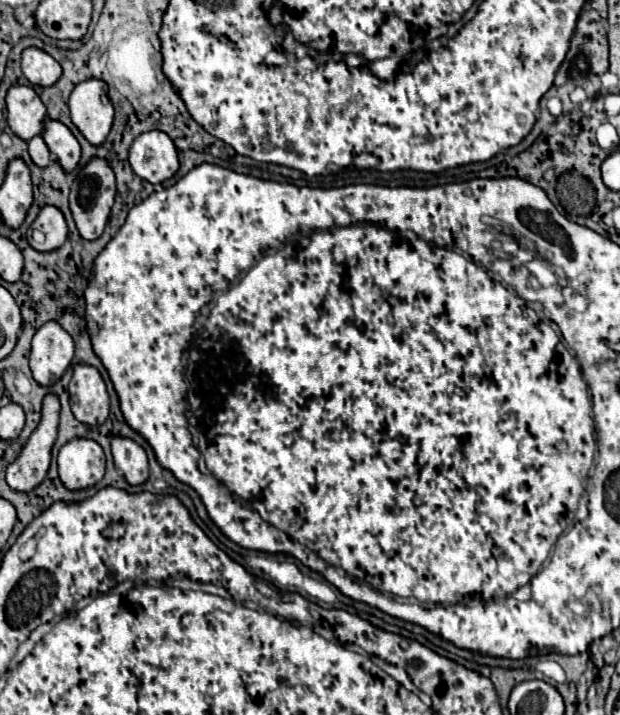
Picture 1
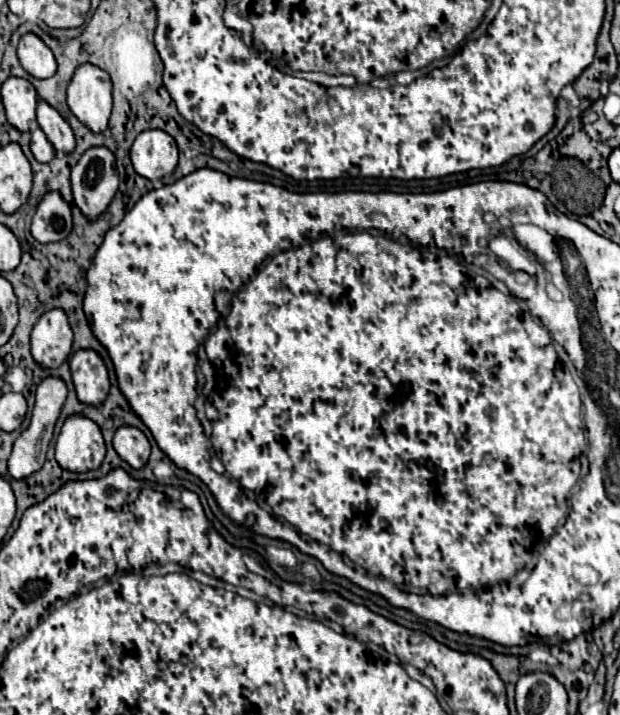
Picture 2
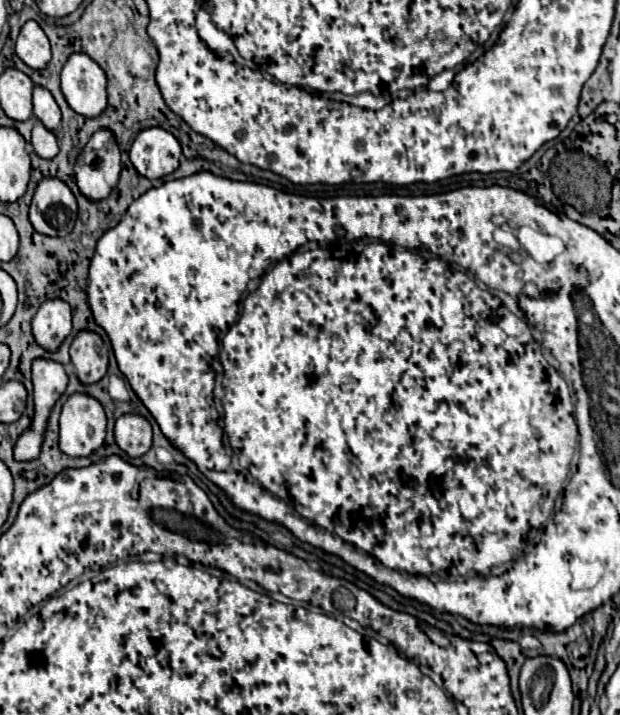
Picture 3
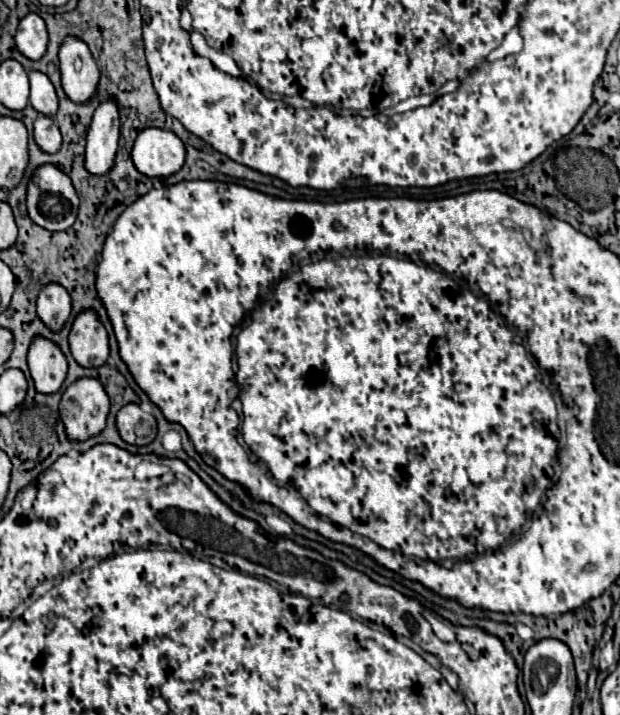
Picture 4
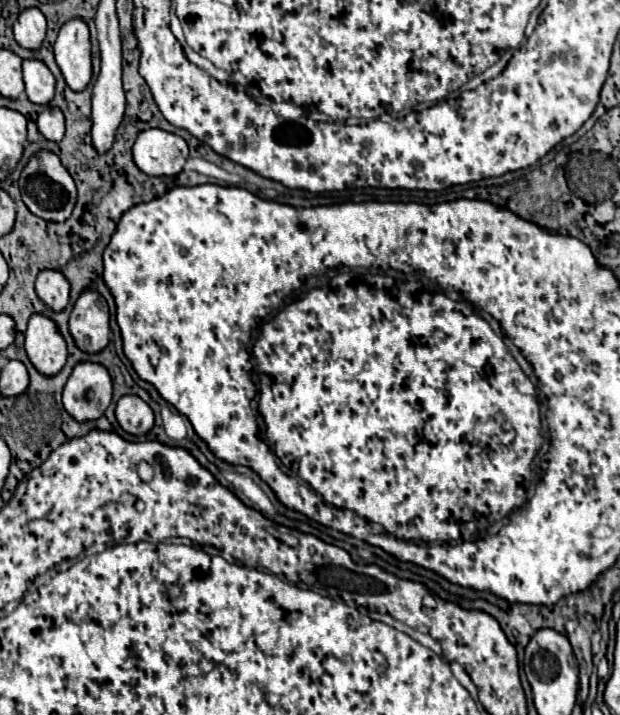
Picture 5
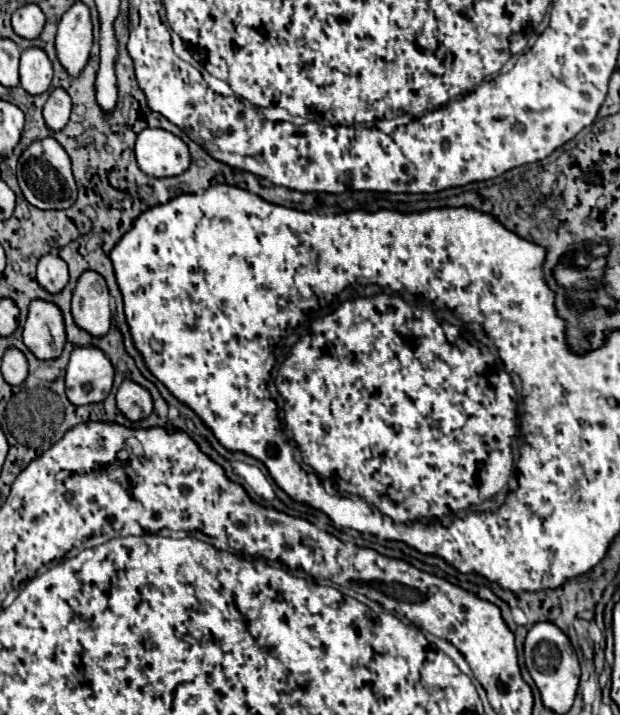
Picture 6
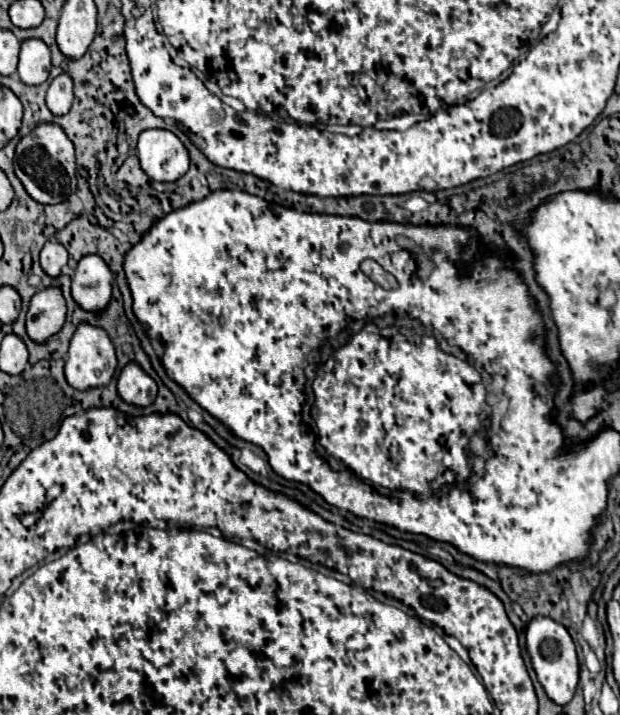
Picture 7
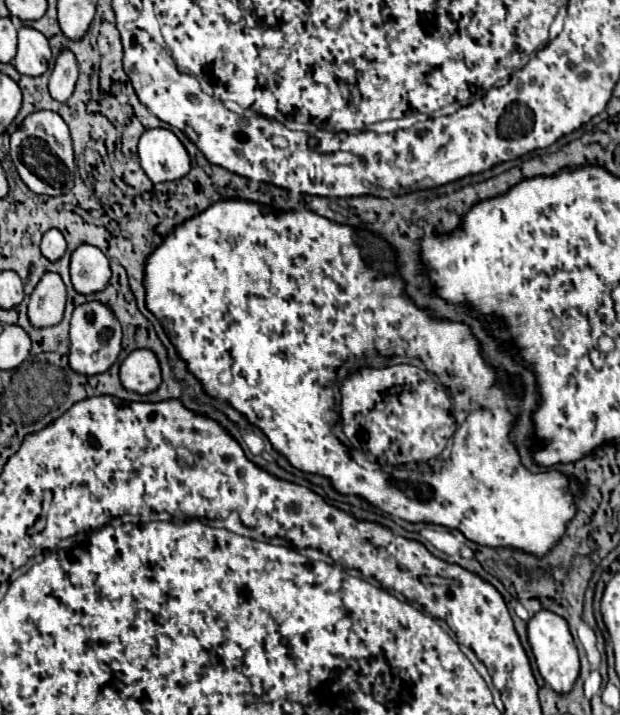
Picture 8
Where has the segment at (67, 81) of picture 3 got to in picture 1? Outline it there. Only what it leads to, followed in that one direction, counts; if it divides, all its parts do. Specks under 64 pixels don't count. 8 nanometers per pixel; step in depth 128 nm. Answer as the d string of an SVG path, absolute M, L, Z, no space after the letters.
M102 80L80 82L70 96L70 116L74 126L92 146L102 146L114 120L114 108L108 98L108 86Z

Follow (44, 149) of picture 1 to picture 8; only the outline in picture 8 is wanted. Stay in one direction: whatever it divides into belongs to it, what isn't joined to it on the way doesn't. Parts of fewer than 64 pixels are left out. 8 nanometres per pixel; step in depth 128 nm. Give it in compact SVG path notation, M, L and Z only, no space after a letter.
M62 52L56 60L56 68L54 68L54 72L50 76L50 82L48 82L50 96L56 102L62 102L62 104L68 102L68 98L74 92L76 80L78 80L76 58L72 56L72 52Z

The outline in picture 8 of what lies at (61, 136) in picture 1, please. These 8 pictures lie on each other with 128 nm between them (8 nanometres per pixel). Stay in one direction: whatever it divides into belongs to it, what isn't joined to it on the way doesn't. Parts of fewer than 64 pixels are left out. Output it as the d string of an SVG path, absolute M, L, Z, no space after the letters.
M22 26L18 30L18 54L14 58L14 68L22 76L42 76L48 70L50 46L44 34L34 28Z

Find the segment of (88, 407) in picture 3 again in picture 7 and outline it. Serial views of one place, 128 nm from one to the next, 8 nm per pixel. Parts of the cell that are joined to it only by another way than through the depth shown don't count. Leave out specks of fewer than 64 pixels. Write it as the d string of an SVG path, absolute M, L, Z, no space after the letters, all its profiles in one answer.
M80 324L78 330L74 332L74 338L72 338L70 350L68 350L68 358L66 358L68 384L80 392L92 390L92 388L102 388L102 386L110 384L114 370L116 370L116 354L114 354L114 344L108 338L108 334L90 324Z

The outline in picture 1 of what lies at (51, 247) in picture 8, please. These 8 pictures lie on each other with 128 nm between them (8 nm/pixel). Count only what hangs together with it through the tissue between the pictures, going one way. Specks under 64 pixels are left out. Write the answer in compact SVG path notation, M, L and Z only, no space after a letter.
M56 322L44 324L32 340L30 370L40 386L56 384L68 370L74 358L74 342L66 330Z

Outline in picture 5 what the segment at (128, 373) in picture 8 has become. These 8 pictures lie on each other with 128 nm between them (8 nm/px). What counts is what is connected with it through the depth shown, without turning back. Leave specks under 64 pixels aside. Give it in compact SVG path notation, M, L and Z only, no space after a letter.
M122 396L116 406L116 418L122 430L132 436L144 436L154 428L154 412L138 396Z

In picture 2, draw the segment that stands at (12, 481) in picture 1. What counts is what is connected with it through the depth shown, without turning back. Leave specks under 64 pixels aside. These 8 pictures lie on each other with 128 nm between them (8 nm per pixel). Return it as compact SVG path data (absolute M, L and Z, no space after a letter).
M46 378L46 380L40 382L40 386L36 390L36 406L34 406L34 412L32 412L32 422L18 436L18 440L14 442L14 450L12 450L12 456L8 460L8 474L10 474L10 478L24 480L24 478L28 478L30 474L38 472L44 466L44 462L46 462L46 448L48 448L48 444L52 440L54 424L56 424L56 420L60 416L64 400L66 400L66 384L60 378Z

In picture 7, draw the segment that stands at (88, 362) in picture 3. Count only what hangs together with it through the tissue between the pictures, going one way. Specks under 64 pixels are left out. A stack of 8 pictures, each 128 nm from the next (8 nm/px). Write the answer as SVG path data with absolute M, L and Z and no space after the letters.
M96 254L84 256L72 276L72 298L86 312L102 314L112 292L112 272Z

